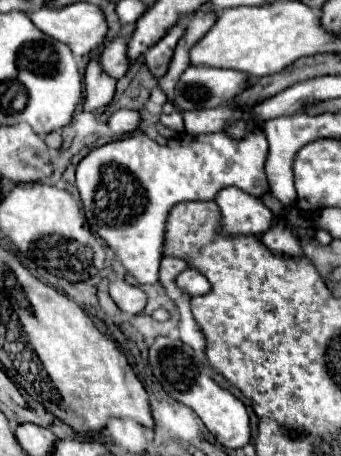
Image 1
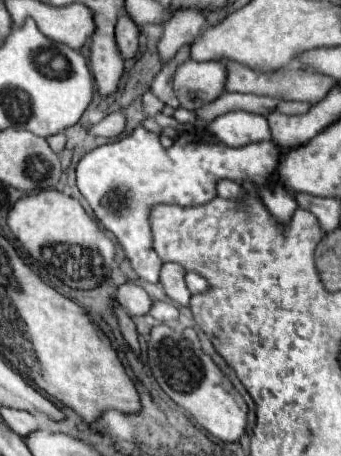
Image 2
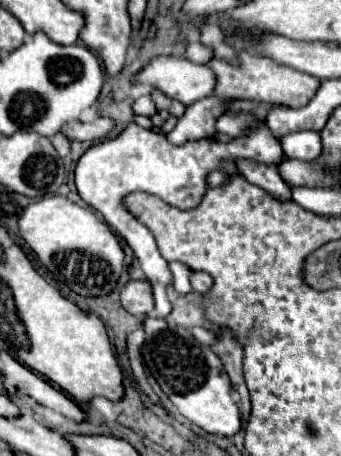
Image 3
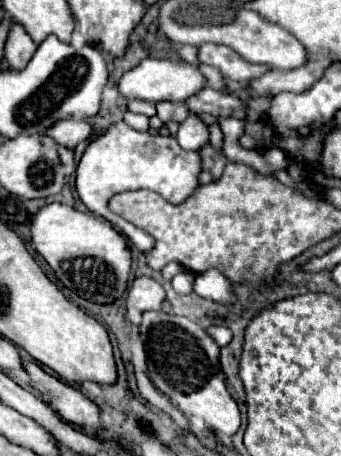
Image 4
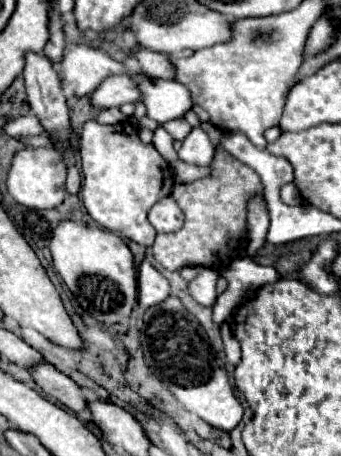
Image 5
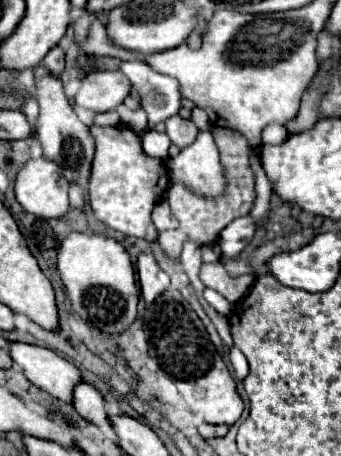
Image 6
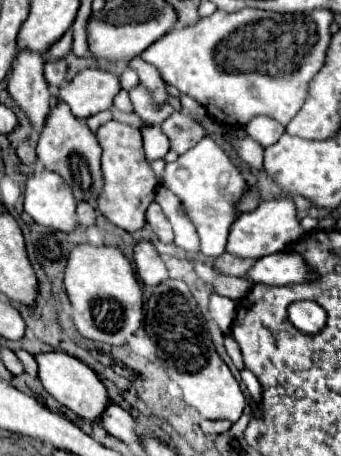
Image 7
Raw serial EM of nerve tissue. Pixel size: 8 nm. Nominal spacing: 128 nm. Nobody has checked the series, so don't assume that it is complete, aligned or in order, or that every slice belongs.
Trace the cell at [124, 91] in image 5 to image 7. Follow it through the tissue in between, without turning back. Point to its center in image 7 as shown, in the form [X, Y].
[92, 91]

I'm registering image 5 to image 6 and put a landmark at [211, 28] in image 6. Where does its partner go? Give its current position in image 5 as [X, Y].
[211, 28]

